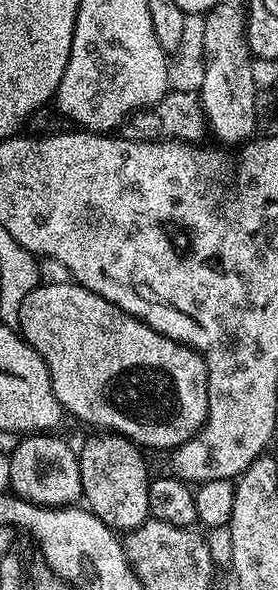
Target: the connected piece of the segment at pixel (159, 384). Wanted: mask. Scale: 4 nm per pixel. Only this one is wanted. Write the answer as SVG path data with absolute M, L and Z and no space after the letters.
M63 280L58 282L57 285L40 283L26 295L18 311L18 332L25 341L30 343L30 347L34 347L34 351L38 351L38 355L42 355L52 380L52 390L58 399L61 410L65 414L73 413L78 420L85 421L88 425L96 425L92 427L95 427L97 430L115 430L115 432L121 433L129 442L143 447L145 450L168 449L167 451L175 451L179 445L186 443L191 437L195 437L208 417L208 368L204 358L188 345L181 345L179 341L154 331L145 321L139 321L137 317L132 317L126 311L122 311L114 303L102 299L102 295L77 285L71 280Z

